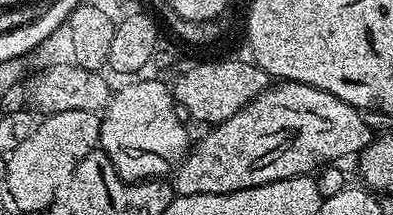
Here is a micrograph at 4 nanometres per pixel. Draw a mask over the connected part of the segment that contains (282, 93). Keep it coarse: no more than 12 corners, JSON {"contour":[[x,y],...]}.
{"contour":[[274,82],[210,126],[177,195],[226,195],[360,155],[358,108]]}

